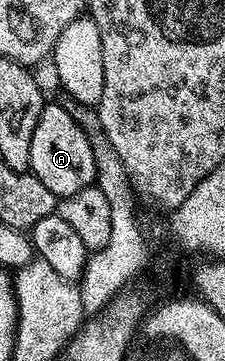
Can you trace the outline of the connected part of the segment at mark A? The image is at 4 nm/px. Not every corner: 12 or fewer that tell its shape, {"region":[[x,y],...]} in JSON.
{"region":[[59,102],[44,103],[31,175],[57,198],[96,183],[93,147]]}

